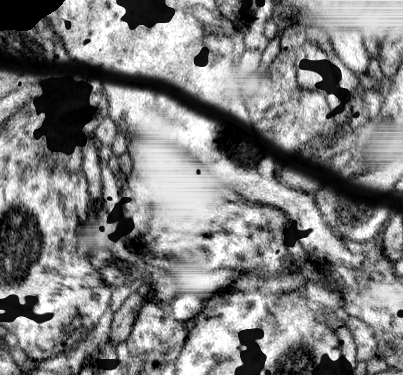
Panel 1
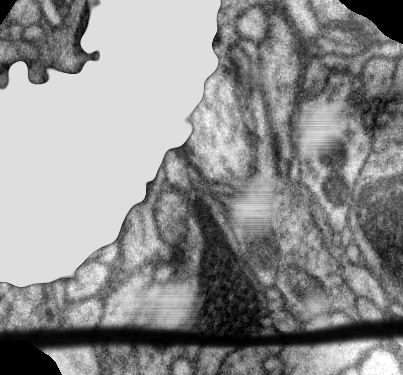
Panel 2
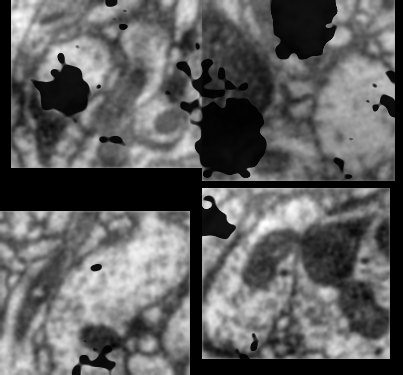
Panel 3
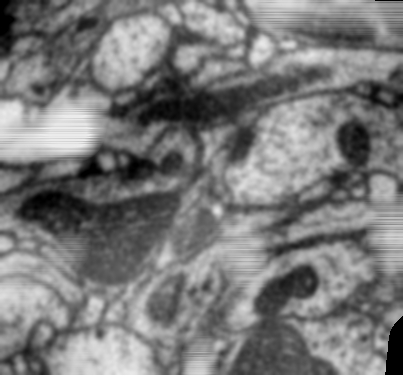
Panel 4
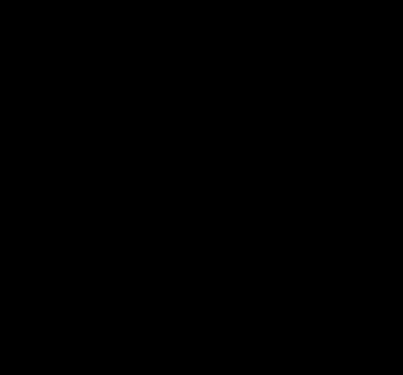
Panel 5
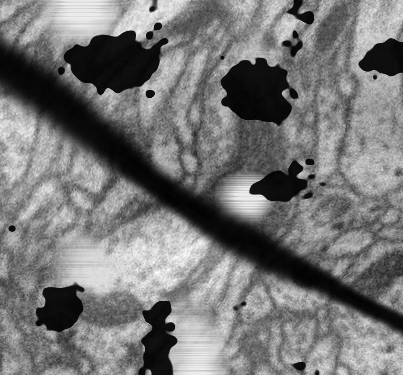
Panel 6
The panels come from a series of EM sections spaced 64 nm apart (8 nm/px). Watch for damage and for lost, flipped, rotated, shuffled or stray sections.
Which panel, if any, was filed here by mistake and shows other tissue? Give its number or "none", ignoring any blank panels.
1

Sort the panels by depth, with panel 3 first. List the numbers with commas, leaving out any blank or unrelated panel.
3, 4, 2, 6

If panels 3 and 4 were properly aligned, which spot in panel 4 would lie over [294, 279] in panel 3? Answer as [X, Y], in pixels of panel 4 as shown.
[304, 315]

